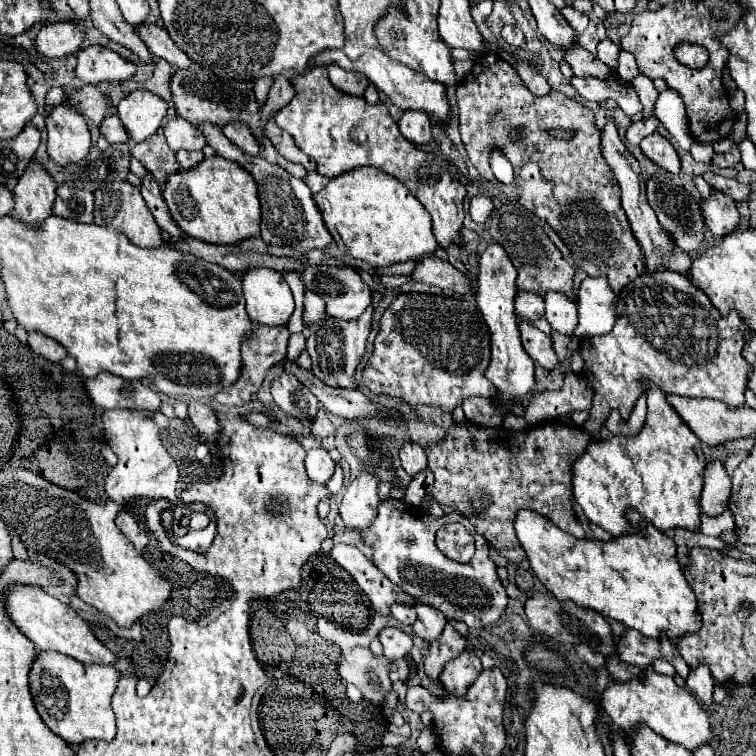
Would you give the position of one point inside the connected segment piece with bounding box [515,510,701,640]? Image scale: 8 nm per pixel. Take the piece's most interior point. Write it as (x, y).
(637, 580)

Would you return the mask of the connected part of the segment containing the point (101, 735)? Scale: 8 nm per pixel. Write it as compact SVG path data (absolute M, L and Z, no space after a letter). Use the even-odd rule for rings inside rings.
M39 652L29 674L31 694L39 716L67 744L81 744L85 740L111 742L115 738L111 694L115 692L117 678L119 674L111 666L83 666L59 652Z

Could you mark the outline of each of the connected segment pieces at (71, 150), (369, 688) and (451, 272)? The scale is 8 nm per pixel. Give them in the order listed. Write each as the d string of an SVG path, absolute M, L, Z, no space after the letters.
M61 102L51 108L45 116L47 128L47 154L57 164L79 162L87 156L91 148L91 134L87 128L87 120L75 112L75 108Z
M356 647L351 653L341 656L337 664L341 682L357 686L369 702L381 704L385 694L391 690L391 662L385 656L373 656L369 648Z
M425 256L423 262L417 264L413 278L423 284L447 288L447 290L453 290L459 294L467 294L469 290L475 288L473 280L469 280L463 272L459 272L455 266L451 266L451 262L435 258L435 256Z

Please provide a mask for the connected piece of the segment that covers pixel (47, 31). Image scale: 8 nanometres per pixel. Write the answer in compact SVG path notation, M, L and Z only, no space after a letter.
M59 22L59 26L43 26L35 38L35 50L53 60L75 54L83 42L83 30L75 22Z

